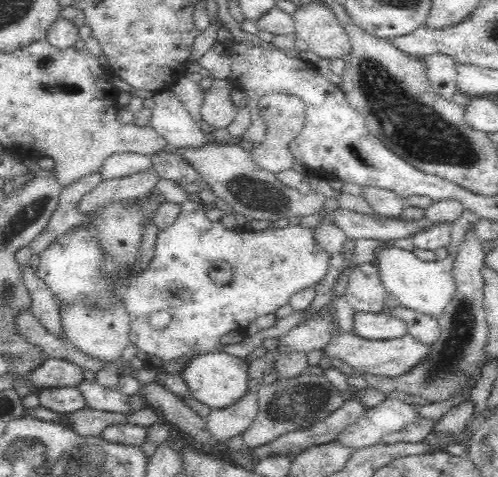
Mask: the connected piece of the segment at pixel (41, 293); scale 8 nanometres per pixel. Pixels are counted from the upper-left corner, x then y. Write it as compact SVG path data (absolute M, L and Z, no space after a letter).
M30 265L21 270L24 286L28 289L32 304L33 315L40 320L40 324L54 334L58 339L66 339L60 318L58 301L48 288L48 285L37 275Z

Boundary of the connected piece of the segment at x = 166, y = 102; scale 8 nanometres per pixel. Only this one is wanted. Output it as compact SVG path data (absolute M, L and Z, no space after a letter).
M170 88L155 92L149 125L174 149L198 148L211 139Z

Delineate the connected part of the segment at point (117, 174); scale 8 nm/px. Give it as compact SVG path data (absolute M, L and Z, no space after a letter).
M124 152L108 156L103 162L99 173L103 180L112 180L144 172L150 166L153 166L151 156L144 156L135 152Z

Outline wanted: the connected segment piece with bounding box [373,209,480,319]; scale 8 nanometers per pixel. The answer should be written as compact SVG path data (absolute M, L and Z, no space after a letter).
M465 209L460 217L452 222L447 255L442 260L424 261L417 257L416 252L396 247L393 244L377 249L373 265L376 265L376 269L378 269L380 284L385 292L394 295L396 302L406 309L416 310L439 319L456 292L456 281L454 281L452 270L458 249L464 242L471 225L476 224L479 220L478 214Z

